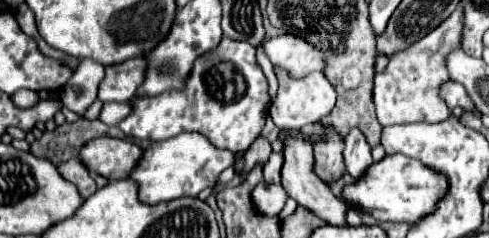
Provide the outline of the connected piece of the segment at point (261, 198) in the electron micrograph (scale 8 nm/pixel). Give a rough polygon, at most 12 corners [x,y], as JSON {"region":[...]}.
{"region":[[261,181],[253,189],[253,207],[277,215],[287,199],[285,189]]}

